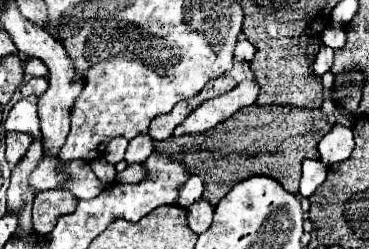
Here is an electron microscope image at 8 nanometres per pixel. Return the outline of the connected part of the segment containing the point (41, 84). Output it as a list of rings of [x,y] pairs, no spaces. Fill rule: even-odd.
[[[33,76],[29,82],[25,82],[25,84],[21,86],[21,94],[23,94],[23,96],[31,96],[31,94],[41,96],[43,90],[47,90],[47,88],[47,78],[37,78],[37,76]]]

